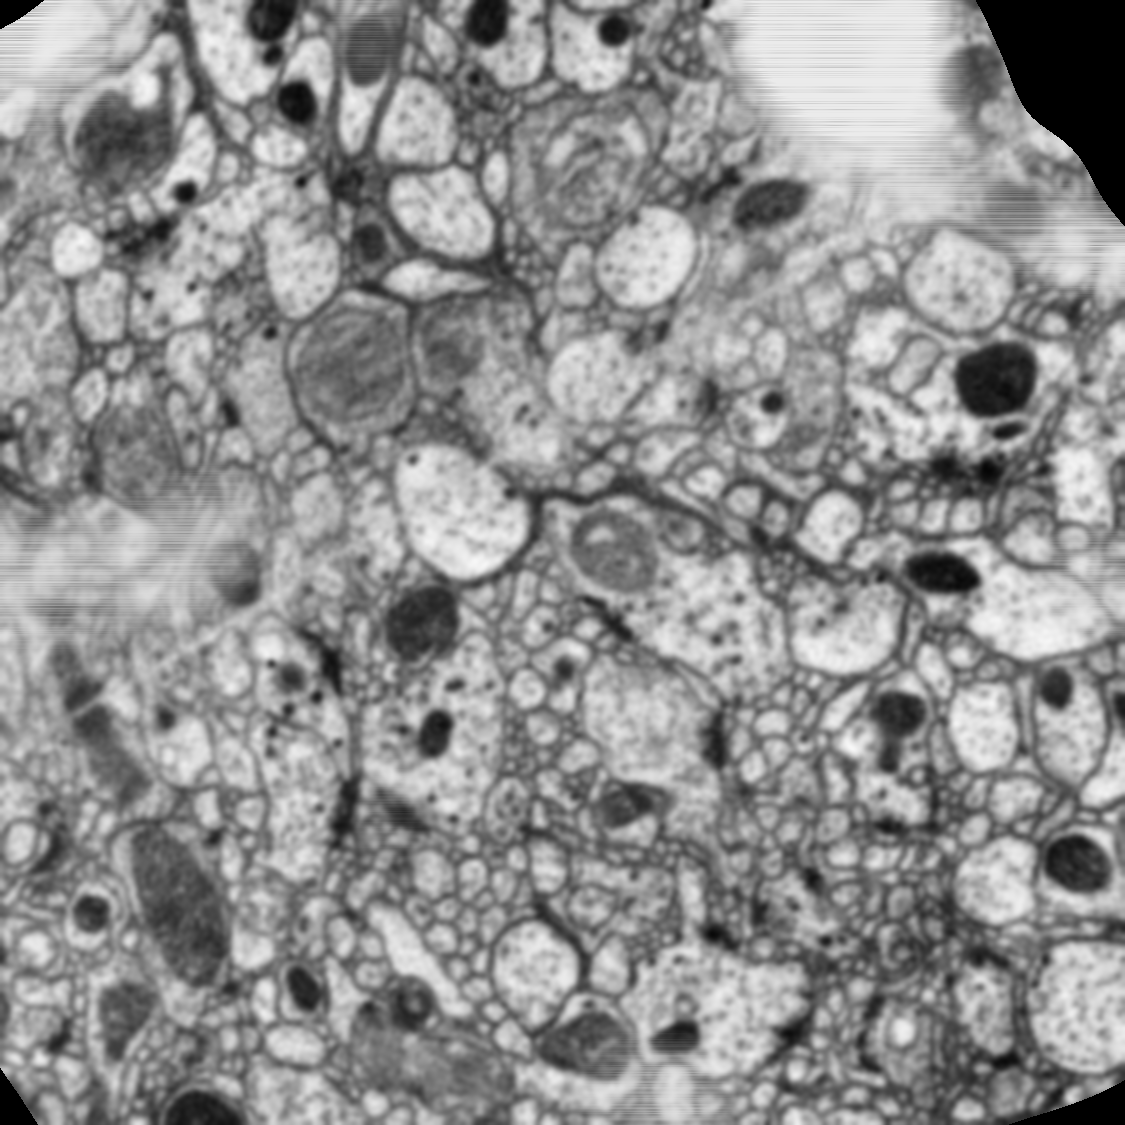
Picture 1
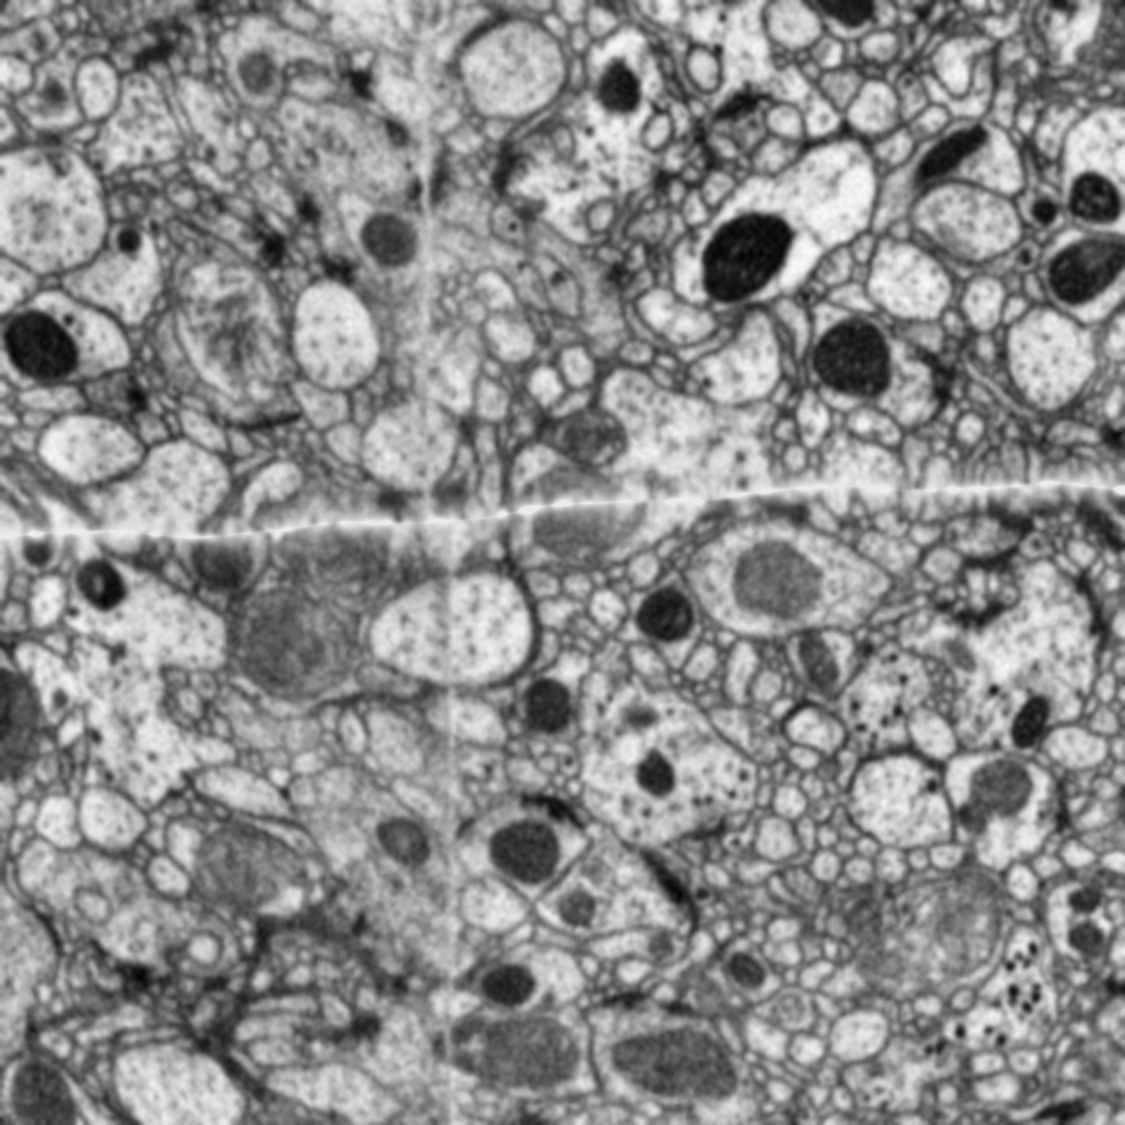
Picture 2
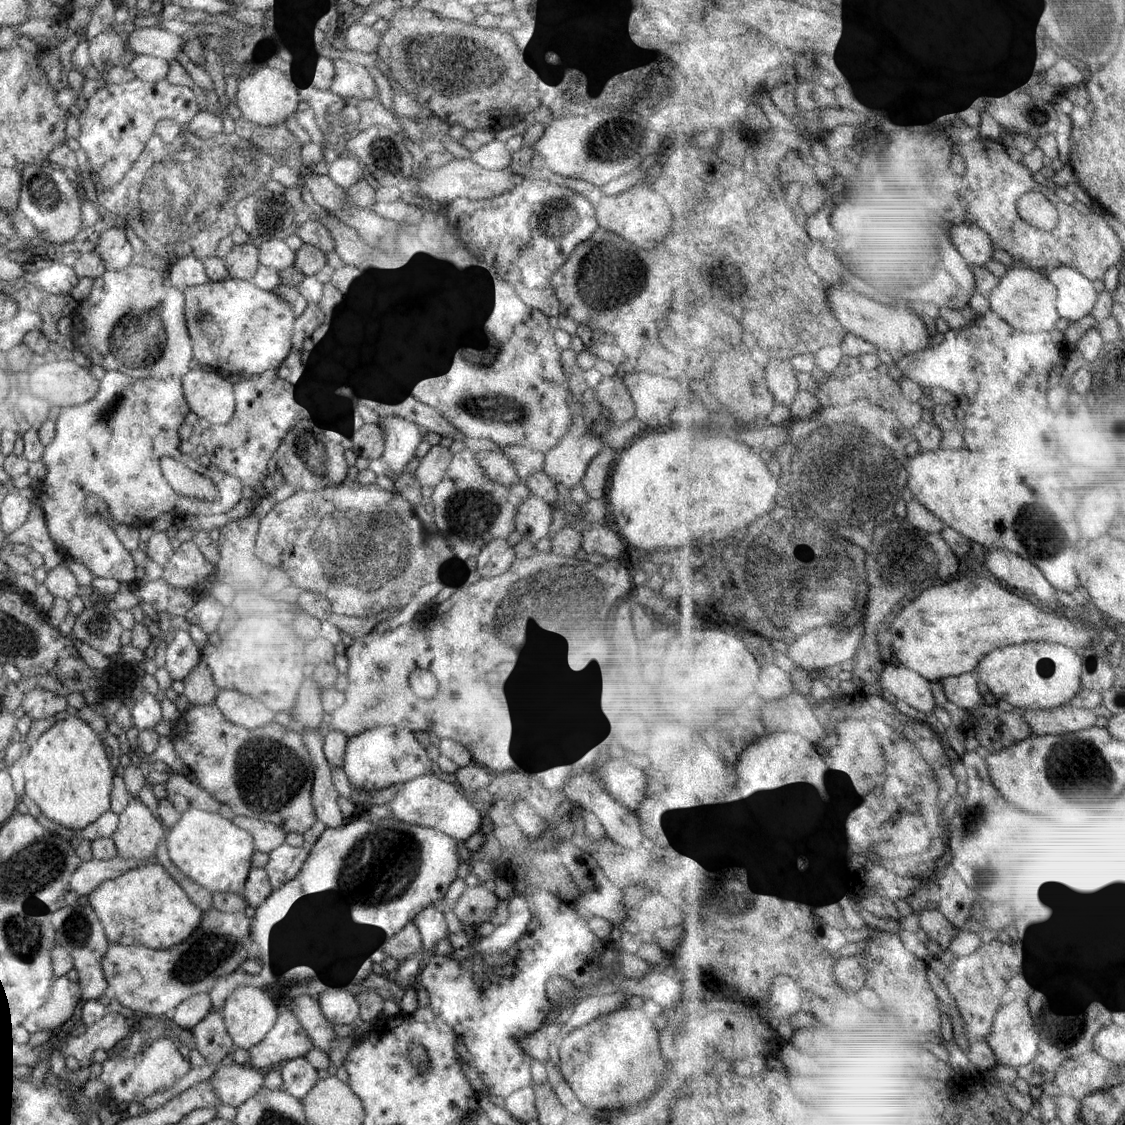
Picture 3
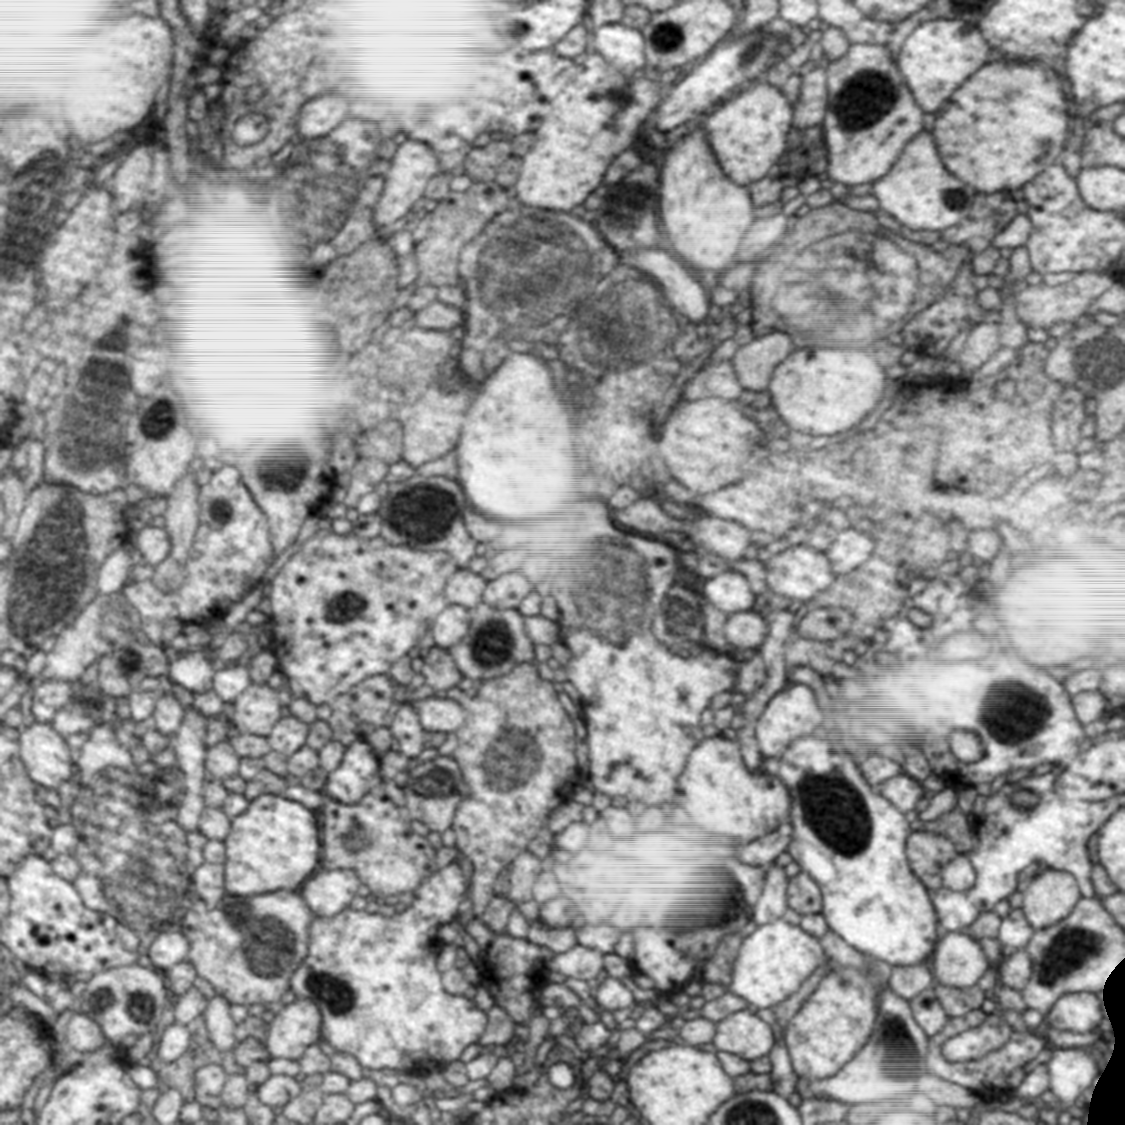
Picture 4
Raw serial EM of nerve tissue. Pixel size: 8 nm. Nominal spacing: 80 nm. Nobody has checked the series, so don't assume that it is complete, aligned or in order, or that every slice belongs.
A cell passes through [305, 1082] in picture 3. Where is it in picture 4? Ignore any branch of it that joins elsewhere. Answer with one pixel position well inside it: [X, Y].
[1013, 931]

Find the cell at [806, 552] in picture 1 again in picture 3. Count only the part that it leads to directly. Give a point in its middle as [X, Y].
[426, 801]

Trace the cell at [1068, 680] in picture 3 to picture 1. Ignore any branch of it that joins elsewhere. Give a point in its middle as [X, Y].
[418, 129]

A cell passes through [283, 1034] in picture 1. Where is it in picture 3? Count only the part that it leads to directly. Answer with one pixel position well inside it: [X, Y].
[265, 95]

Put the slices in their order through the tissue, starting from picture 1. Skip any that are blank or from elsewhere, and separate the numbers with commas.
1, 4, 2, 3

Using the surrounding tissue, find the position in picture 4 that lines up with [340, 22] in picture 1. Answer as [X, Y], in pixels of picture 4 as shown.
[753, 10]

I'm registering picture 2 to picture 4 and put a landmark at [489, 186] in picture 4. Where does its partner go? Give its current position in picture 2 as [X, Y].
[216, 701]

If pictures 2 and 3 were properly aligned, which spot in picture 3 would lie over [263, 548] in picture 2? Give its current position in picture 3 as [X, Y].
[873, 569]

